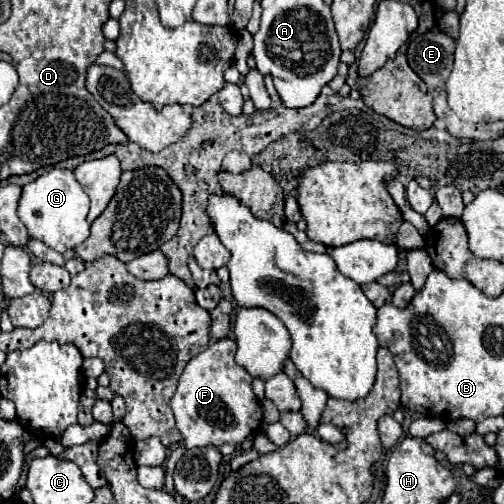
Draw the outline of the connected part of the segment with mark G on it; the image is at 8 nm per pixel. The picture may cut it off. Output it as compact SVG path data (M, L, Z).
M54 166L48 170L48 174L36 178L32 184L26 184L22 188L18 216L28 228L30 238L44 242L56 252L66 252L70 248L76 248L90 236L90 224L86 222L88 206L90 200L84 188L74 178L74 172Z

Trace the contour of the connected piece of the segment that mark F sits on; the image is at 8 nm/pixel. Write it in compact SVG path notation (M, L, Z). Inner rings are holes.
M222 338L186 364L178 380L176 394L170 400L170 408L174 412L176 426L186 448L218 444L238 446L250 434L256 434L260 430L262 406L252 390L252 376L236 364L234 354L236 342Z

